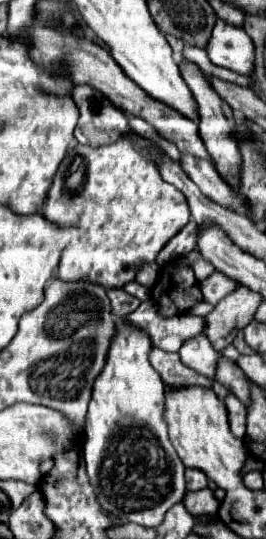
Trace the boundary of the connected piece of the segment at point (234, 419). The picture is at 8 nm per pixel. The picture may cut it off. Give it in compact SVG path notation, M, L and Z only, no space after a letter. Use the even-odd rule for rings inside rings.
M227 394L223 402L225 402L227 410L229 410L231 432L233 432L237 438L243 438L243 436L245 436L245 416L247 416L247 408L245 408L233 394Z

